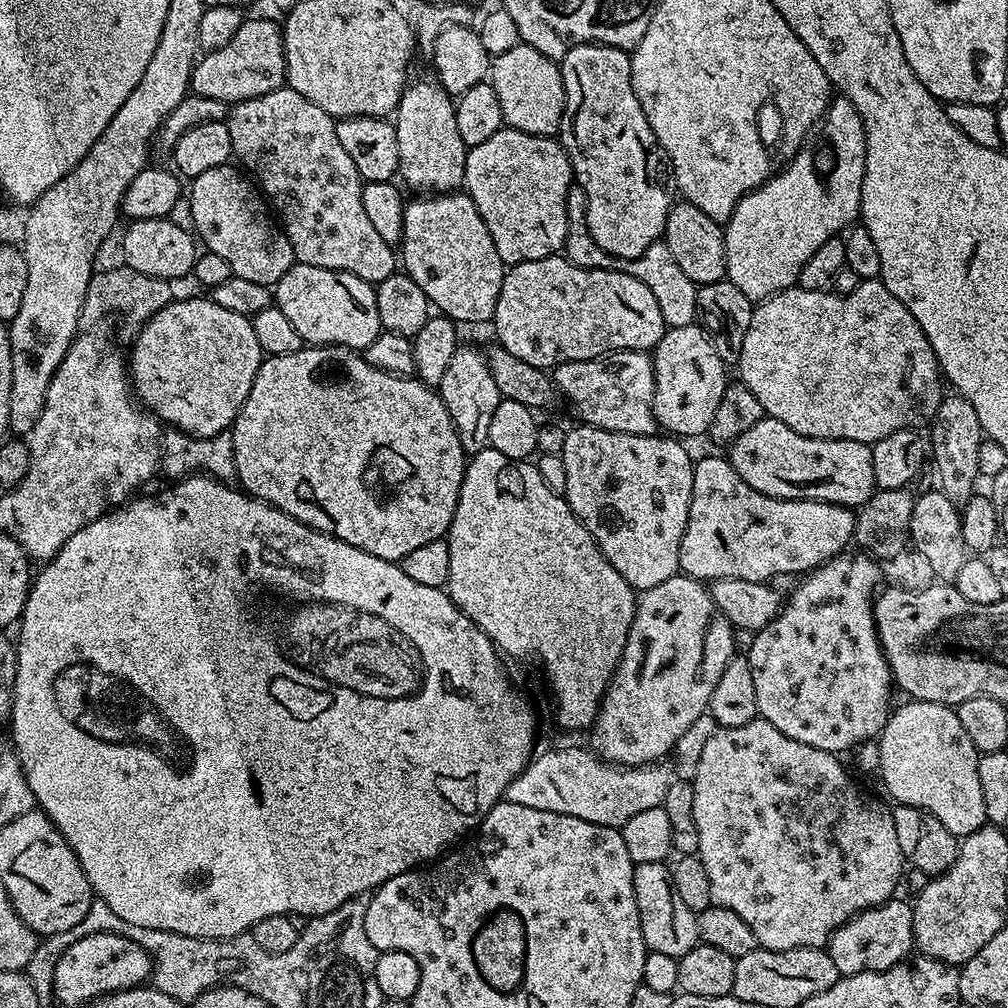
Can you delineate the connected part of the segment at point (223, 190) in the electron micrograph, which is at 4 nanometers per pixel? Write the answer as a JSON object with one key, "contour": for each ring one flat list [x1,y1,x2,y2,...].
{"contour":[[231,163,214,166,214,170,206,170,203,174,191,177,192,189,189,192,187,189,186,199,190,202,190,211,194,216,195,235,207,251,219,254,230,265,233,276,247,278,249,282,275,286,282,274,286,274,286,270,293,266,292,244,288,241,283,227,274,219,257,185,239,167,232,167]]}

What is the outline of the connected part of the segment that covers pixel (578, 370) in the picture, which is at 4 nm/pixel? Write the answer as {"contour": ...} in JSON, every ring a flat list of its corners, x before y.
{"contour":[[613,352,593,360,575,360,554,369,557,393,568,399,580,424,592,424,622,434,655,436,658,432,652,399,656,389,652,356,648,352]]}

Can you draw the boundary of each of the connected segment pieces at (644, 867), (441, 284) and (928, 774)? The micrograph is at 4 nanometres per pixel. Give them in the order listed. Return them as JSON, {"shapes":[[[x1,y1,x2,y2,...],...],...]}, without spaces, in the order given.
{"shapes":[[[646,862,633,867,634,898,638,902,638,918,642,926,644,946,649,952,670,954,677,958,685,956,696,947,696,912,684,901,682,893,672,881,672,872,667,863]],[[460,190,416,199,420,200,404,206,403,271,422,286,422,294,426,294,429,305,437,313,461,325,487,325,498,306,498,294,502,294,506,265,498,258,498,249,494,246,494,238,490,238,490,230,486,230,486,222,482,222,472,199]],[[909,699,900,709,889,715,884,731,878,737,880,750,880,766,878,775,884,779,884,788,893,796,896,804,914,806,923,812,934,814,950,834,963,838,974,834,974,830,988,823,986,805,982,799,982,785,978,783,978,762,980,756,974,742,962,730,962,722,958,718,956,708,946,704,922,702]]]}

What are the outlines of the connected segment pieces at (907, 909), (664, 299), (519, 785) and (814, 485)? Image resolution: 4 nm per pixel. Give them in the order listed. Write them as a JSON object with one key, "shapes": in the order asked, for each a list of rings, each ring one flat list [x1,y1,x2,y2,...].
{"shapes":[[[893,898,876,908,867,908,853,920,847,920,829,938,826,950,834,958,841,976,853,976,863,972,884,972,901,963,908,951,913,951,912,904,909,901]],[[573,186,568,191,566,214,568,215,568,225,566,226,566,242,562,252,574,266,625,272,634,278,638,278,638,282,642,282,642,286,646,286,646,290,650,290,650,294,654,294,654,298,658,302,658,310,662,310,662,318,668,328,690,326,697,323,698,298,696,297,696,290,698,285,690,278,686,278,682,266,678,266,678,262,674,262,674,254,670,254,670,246,666,246,663,239,655,240,650,246,646,246,644,253,633,260,618,258,612,256,606,250,602,250,598,246,598,242,594,242,594,238,588,232,586,194,579,186]],[[556,748,553,752,533,755,528,765,510,782,504,791,504,799,518,806,530,806,533,810,550,810,554,814,570,814,570,818,582,818,582,822,594,822,598,826,623,828,634,814,642,810,661,807,666,798,666,790,672,784,674,773,667,768,667,763,657,762,643,768,621,768,601,760,595,752,584,748]],[[773,416,754,422,750,430,732,441,726,456,747,484,770,498,817,500,856,510,861,504,867,504,873,492,877,491,869,445,853,440,803,436]]]}

